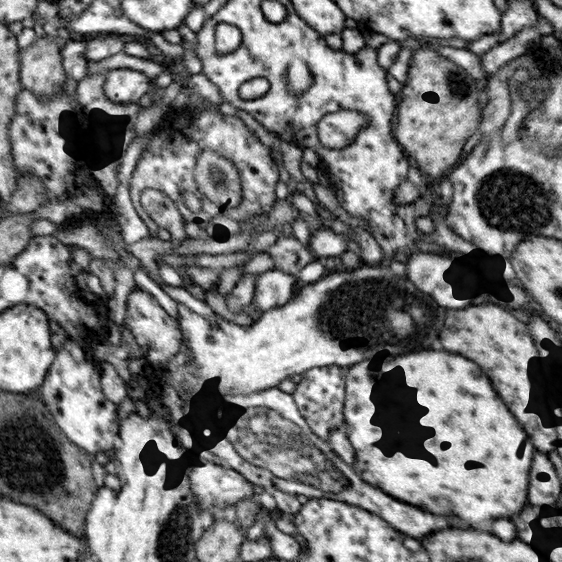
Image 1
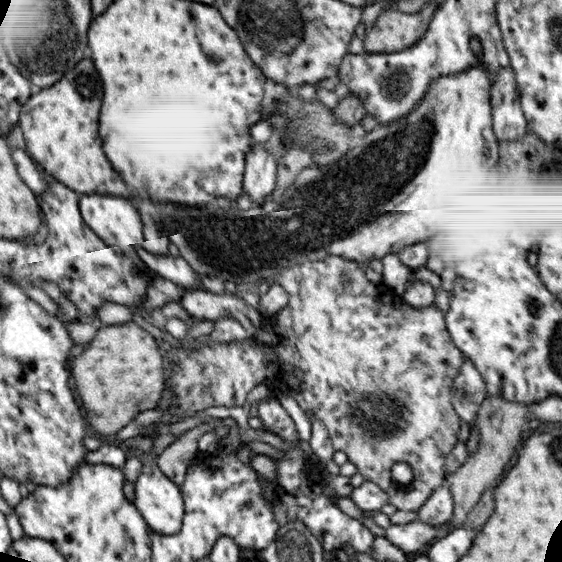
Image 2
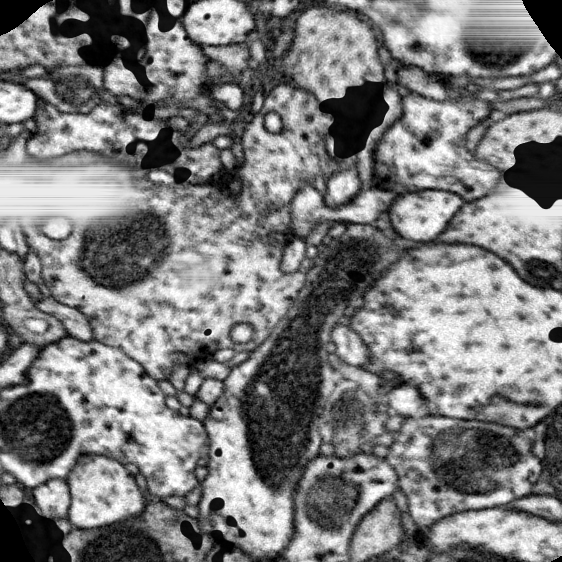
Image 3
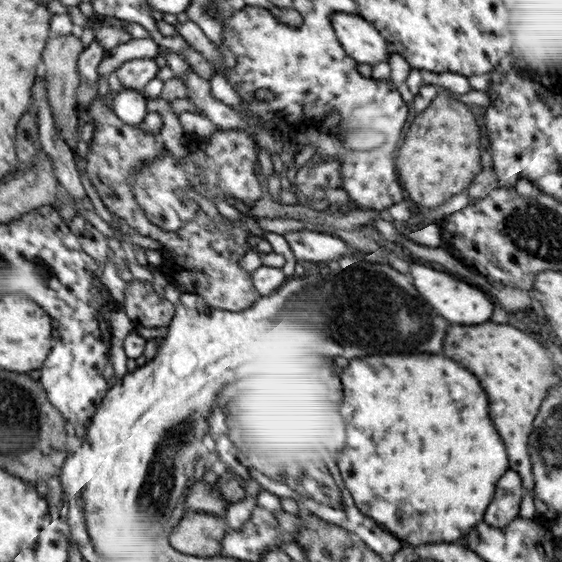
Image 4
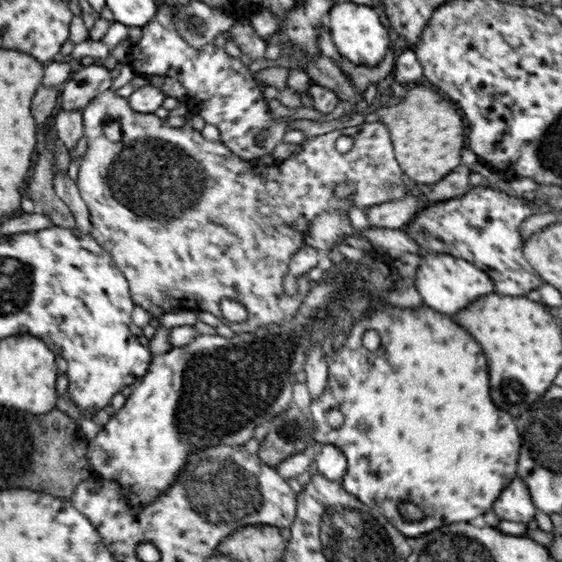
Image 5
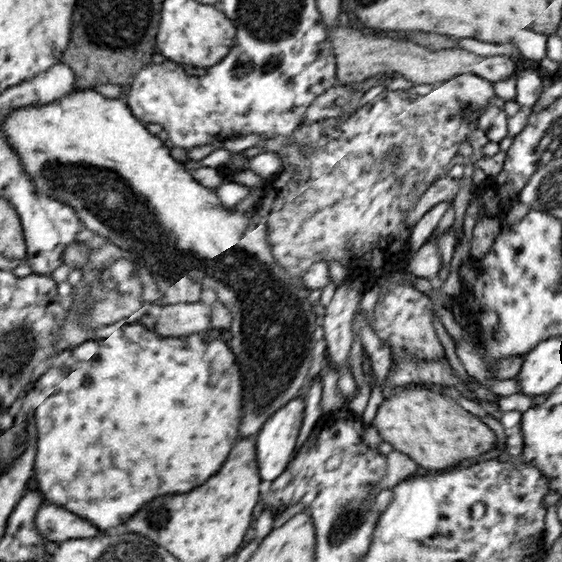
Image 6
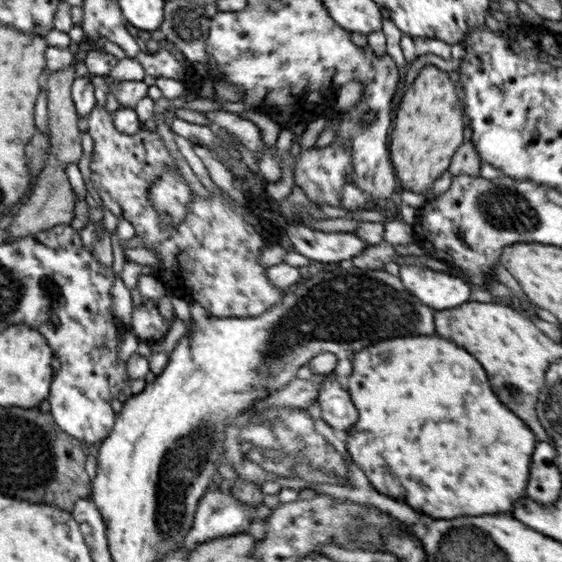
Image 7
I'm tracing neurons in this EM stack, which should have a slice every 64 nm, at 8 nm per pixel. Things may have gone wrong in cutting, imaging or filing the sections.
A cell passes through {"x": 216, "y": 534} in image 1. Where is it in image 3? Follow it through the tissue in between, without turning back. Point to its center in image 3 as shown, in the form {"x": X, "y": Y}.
{"x": 380, "y": 532}

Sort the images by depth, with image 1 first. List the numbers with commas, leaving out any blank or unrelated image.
1, 4, 7, 6, 2, 3, 5

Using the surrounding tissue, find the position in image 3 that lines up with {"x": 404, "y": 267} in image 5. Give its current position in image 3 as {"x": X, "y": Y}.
{"x": 380, "y": 223}

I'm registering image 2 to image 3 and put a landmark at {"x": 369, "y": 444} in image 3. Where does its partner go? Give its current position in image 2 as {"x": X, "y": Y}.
{"x": 330, "y": 102}

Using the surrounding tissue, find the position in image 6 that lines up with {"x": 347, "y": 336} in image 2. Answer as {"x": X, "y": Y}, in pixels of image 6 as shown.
{"x": 343, "y": 196}

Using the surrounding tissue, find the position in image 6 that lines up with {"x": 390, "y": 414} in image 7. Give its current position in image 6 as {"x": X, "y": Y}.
{"x": 156, "y": 379}

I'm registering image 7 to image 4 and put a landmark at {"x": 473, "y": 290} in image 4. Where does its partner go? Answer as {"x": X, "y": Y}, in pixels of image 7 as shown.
{"x": 451, "y": 275}

